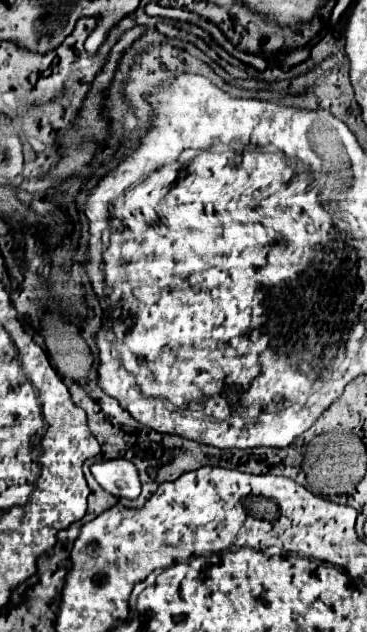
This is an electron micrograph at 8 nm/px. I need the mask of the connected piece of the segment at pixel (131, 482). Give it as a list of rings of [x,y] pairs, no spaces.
[[[125,458],[97,462],[91,466],[91,474],[105,492],[117,498],[135,500],[141,494],[141,482],[139,482],[137,468],[133,462]]]

